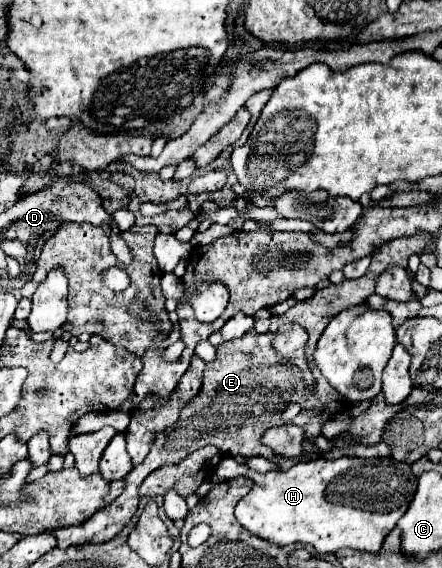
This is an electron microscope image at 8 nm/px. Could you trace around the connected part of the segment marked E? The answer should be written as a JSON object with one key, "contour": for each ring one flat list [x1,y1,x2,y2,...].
{"contour":[[255,329,247,331,241,339,233,339,227,343,221,343,217,347,217,359,213,363,207,363,203,387,201,391,181,409,181,415,173,427,167,427,163,433,159,433,153,441,153,447,145,461,137,467,133,467,125,477,125,491,101,513,95,513,89,521,65,529,53,529,49,531,57,539,59,549,67,549,71,545,83,545,83,543,105,543,113,539,135,515,137,511,137,489,143,483,143,479,153,473,155,469,163,465,173,465,181,461,191,451,197,451,205,445,215,445,219,451,227,455,239,455,239,457,255,457,261,455,269,459,271,463,277,463,279,457,273,455,271,449,263,447,259,437,265,429,273,425,283,425,283,411,289,403,301,405,301,413,297,419,293,419,293,425,299,425,303,429,309,429,309,437,319,437,321,427,335,417,343,407,349,407,349,401,343,399,335,389,307,389,303,385,301,369,297,369,291,361,281,357,273,347,273,331,259,335]]}

